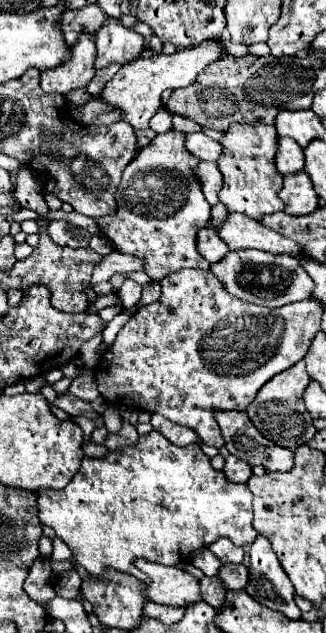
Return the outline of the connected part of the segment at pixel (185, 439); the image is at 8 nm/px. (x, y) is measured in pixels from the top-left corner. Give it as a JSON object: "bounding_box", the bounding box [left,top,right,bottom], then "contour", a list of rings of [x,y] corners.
{"bounding_box":[151,412,199,446],"contour":[[[157,412],[151,414],[151,426],[153,426],[153,430],[161,432],[169,442],[173,442],[177,446],[189,446],[189,444],[193,444],[193,442],[199,440],[197,434],[191,428],[175,424],[175,422],[167,420],[165,416],[161,416]]]}

